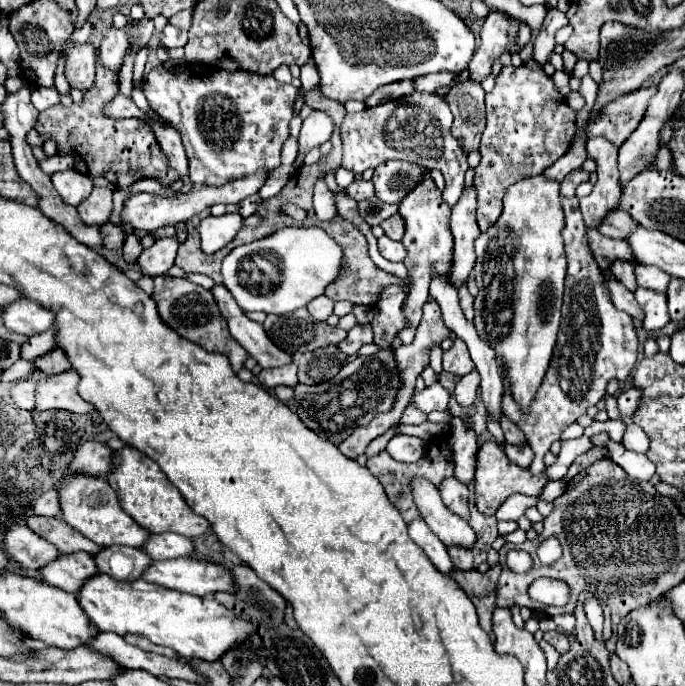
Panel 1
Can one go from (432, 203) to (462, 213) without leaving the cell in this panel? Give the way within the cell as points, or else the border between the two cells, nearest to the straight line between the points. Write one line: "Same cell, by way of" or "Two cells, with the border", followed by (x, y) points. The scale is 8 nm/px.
Two cells, with the border (444, 275), (449, 273), (449, 266), (452, 262), (453, 237), (451, 232), (449, 232), (449, 218), (451, 217), (451, 208)

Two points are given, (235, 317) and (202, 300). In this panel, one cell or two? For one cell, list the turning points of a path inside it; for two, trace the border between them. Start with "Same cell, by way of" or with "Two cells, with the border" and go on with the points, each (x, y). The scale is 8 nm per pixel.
Two cells, with the border (211, 290), (220, 308), (221, 316), (224, 317), (228, 324), (229, 332), (248, 351), (249, 356)

